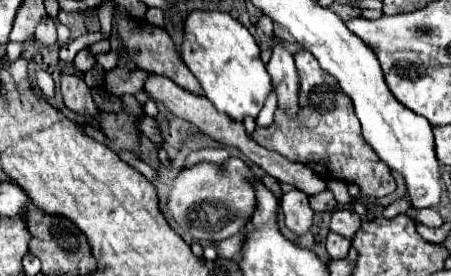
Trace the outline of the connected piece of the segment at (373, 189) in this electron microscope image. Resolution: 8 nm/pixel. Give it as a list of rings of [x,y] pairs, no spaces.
[[[302,49],[296,57],[298,69],[298,117],[292,120],[282,109],[276,109],[274,123],[270,127],[256,127],[252,139],[266,149],[278,151],[290,161],[304,163],[324,181],[338,179],[346,183],[356,183],[362,195],[384,197],[396,189],[390,167],[378,159],[376,151],[364,141],[360,133],[360,121],[354,115],[352,99],[340,91],[334,77],[322,71],[318,61]]]

